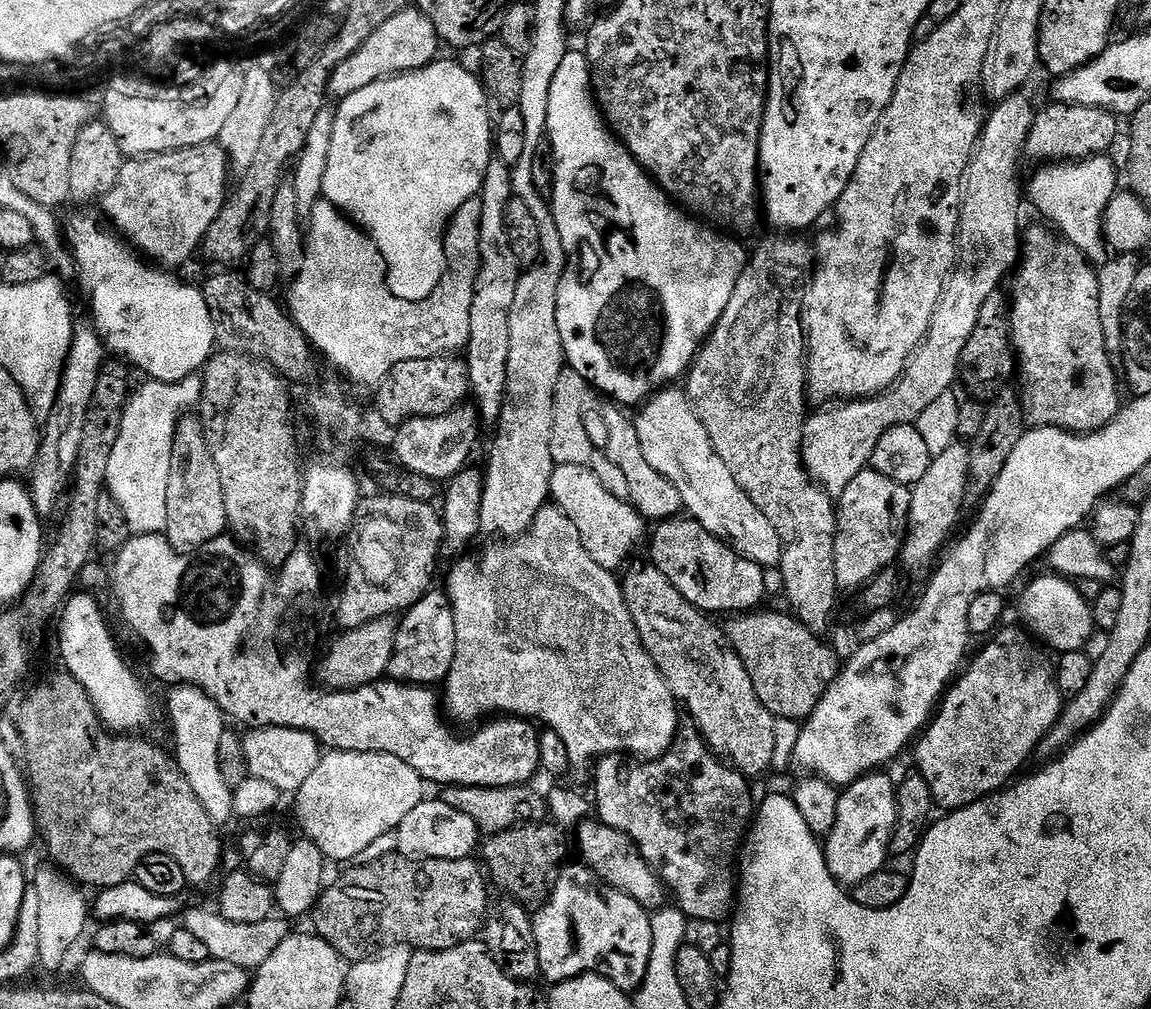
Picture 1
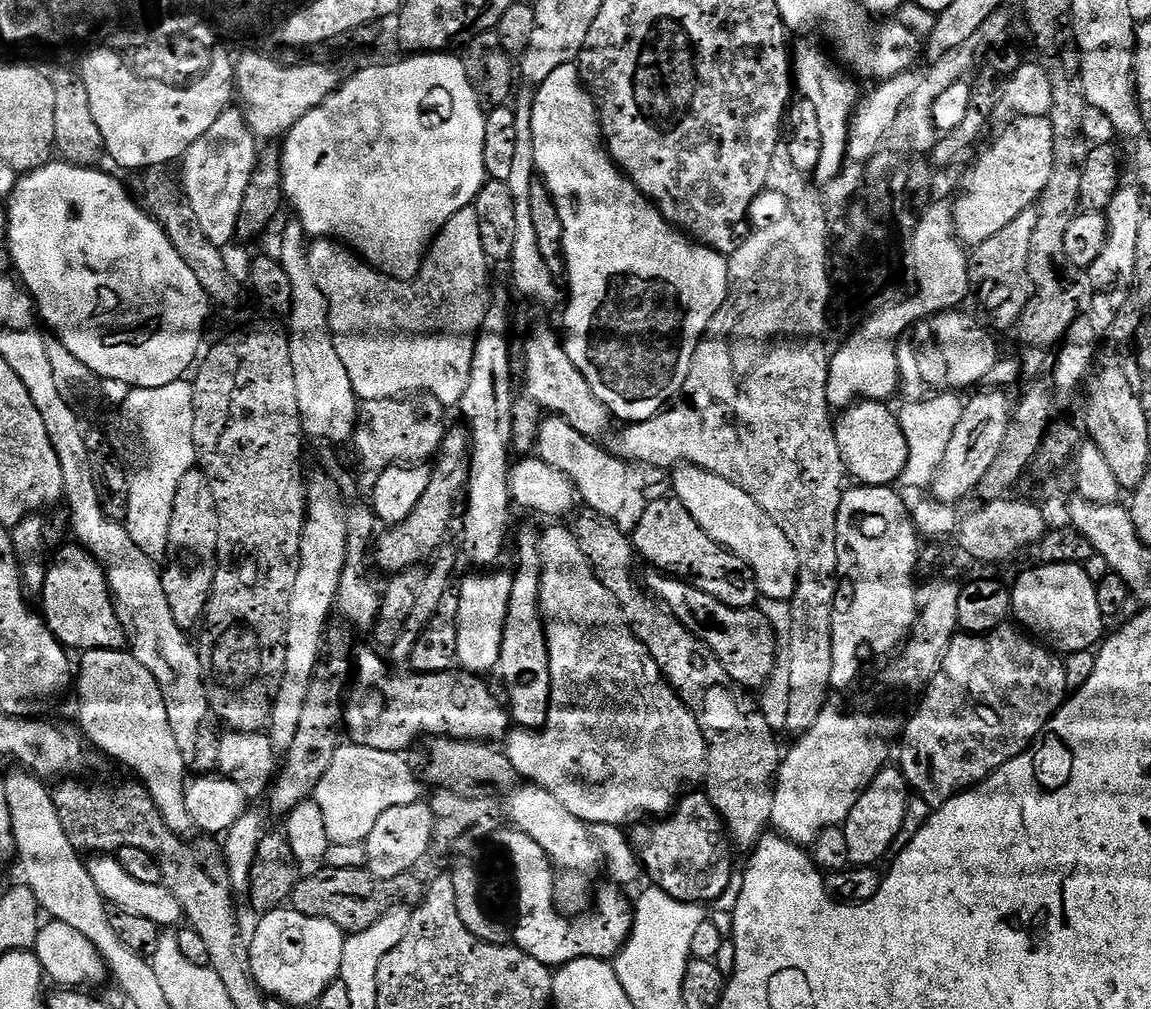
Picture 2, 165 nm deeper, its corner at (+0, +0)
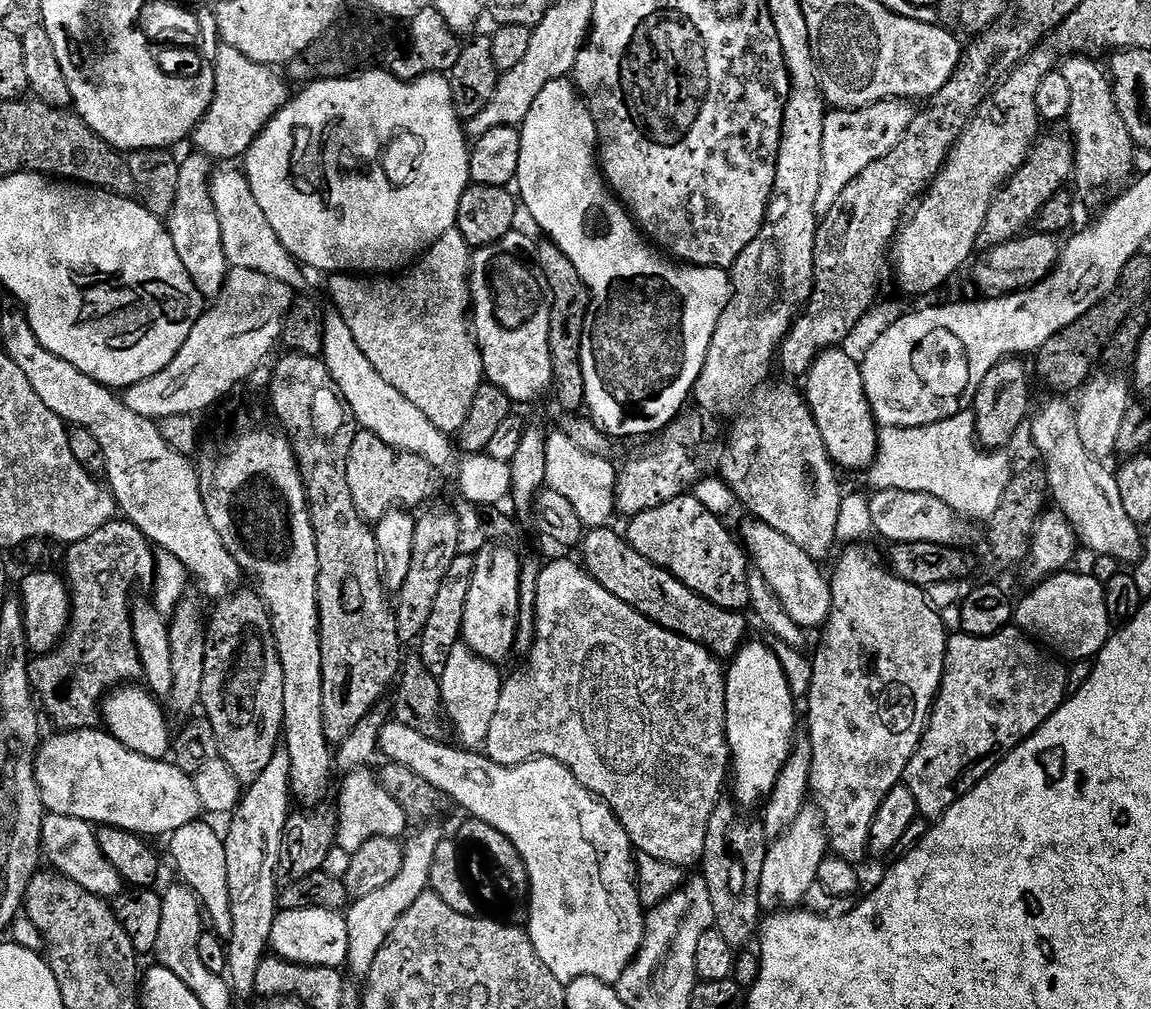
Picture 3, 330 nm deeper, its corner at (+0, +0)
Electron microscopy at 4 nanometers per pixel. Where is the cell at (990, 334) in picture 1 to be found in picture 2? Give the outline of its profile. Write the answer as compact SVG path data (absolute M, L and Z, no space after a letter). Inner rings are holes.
M1036 208L1022 210L1006 230L994 234L987 242L975 245L970 256L968 282L973 293L980 295L980 304L984 312L1000 328L1011 329L1019 320L1032 290L1030 274L1030 241L1038 227Z

